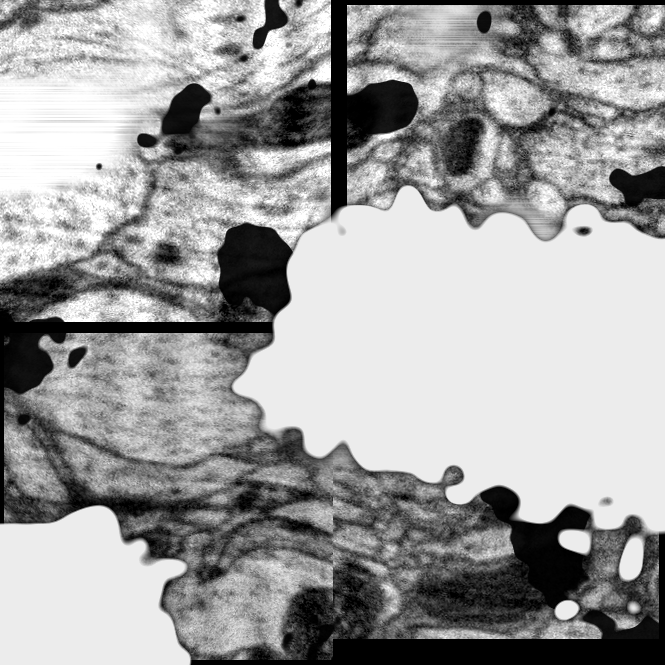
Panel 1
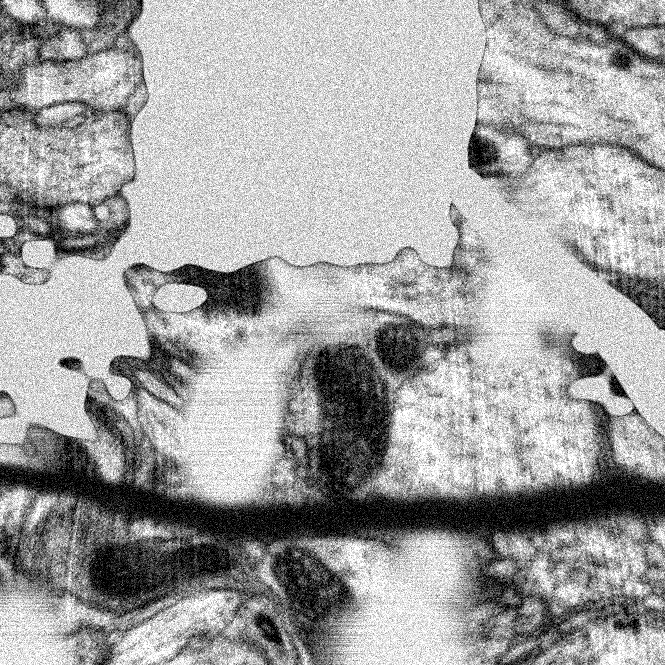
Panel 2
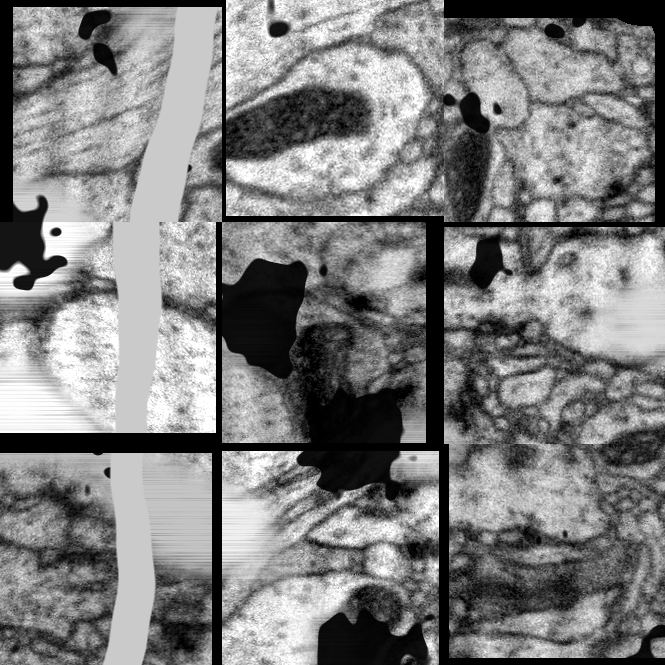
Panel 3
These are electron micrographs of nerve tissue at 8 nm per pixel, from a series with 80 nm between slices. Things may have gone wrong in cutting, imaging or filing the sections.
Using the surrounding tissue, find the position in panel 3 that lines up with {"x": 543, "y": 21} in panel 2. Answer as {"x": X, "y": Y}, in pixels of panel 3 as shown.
{"x": 134, "y": 44}

